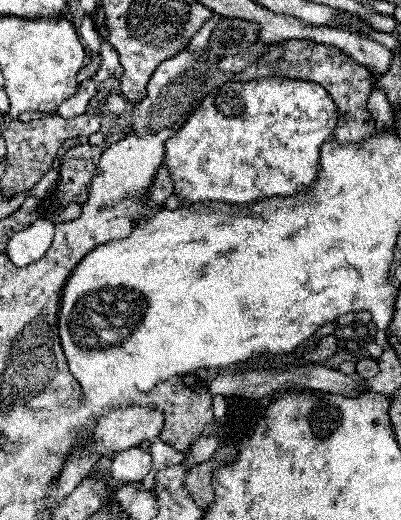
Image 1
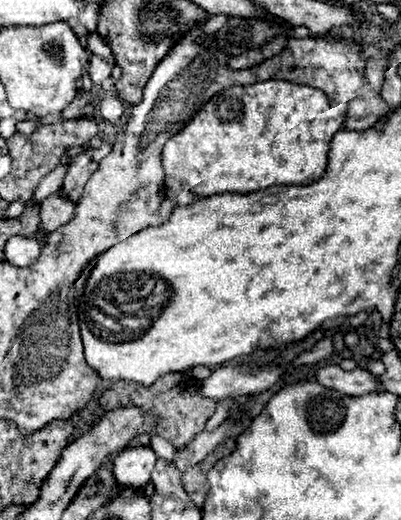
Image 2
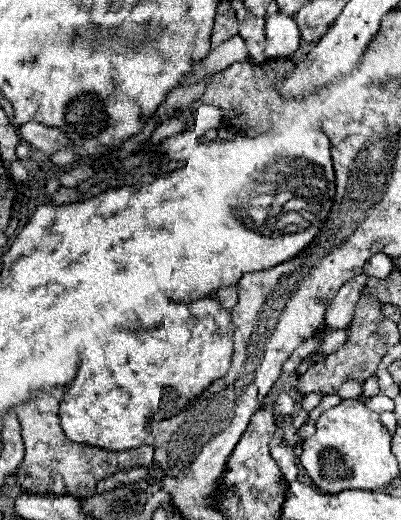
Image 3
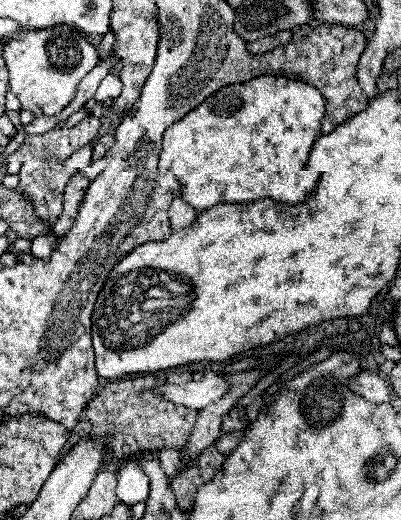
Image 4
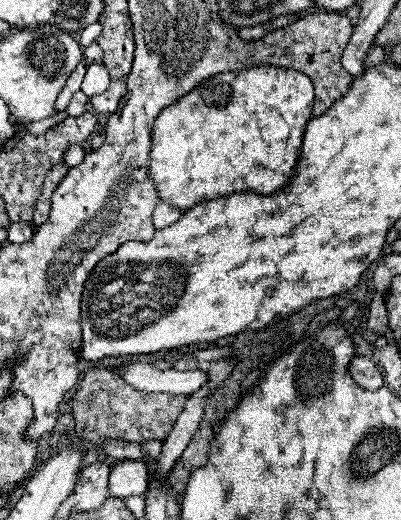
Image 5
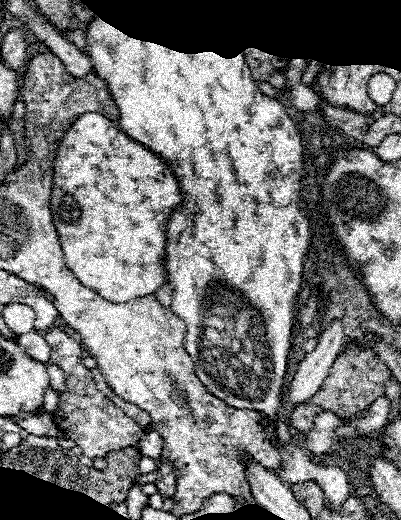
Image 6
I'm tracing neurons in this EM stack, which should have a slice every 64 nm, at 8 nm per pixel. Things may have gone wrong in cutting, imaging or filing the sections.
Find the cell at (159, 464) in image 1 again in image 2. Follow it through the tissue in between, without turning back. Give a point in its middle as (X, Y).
(164, 451)

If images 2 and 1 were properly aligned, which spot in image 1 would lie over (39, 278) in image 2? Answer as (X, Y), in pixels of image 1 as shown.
(40, 275)

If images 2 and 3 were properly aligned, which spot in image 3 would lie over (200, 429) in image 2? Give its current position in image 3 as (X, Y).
(214, 76)

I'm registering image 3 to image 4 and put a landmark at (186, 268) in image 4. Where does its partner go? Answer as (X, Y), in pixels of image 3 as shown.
(227, 235)

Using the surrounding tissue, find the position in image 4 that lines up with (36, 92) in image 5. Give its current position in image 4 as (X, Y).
(51, 95)

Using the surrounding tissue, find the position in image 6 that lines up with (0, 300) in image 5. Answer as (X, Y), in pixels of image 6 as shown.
(208, 490)

